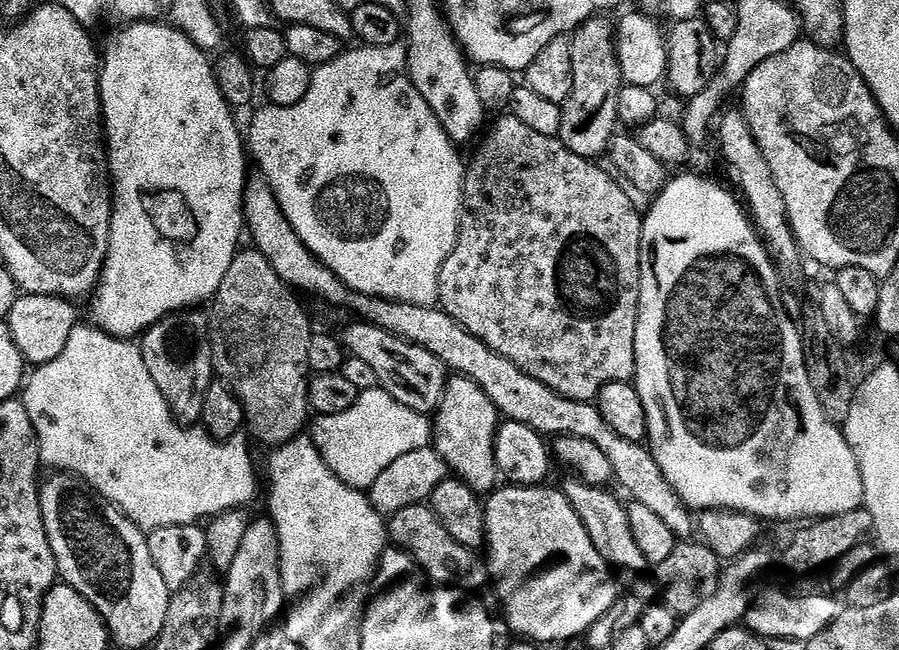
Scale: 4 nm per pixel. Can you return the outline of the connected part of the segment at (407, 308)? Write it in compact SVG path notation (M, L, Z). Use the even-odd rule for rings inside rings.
M253 175L247 181L244 189L244 219L247 235L252 235L251 243L256 251L267 258L270 266L274 266L274 270L284 279L285 284L301 293L310 292L328 304L341 304L344 308L353 308L360 315L357 317L363 318L367 323L374 324L377 328L386 330L392 336L402 338L406 342L417 344L419 348L430 350L448 365L449 369L479 384L496 404L501 417L522 422L548 438L577 436L594 442L594 446L598 446L602 454L606 454L615 479L620 479L632 491L631 499L635 503L650 506L650 510L654 510L654 514L658 514L658 518L662 518L666 526L670 526L676 537L691 537L688 535L691 534L692 528L694 532L693 513L676 493L667 474L660 469L660 463L653 456L651 447L645 446L639 440L624 438L600 413L595 403L571 400L555 392L550 386L523 372L514 362L486 346L474 334L467 332L455 315L439 307L401 304L398 300L382 300L375 296L366 296L363 292L353 292L325 266L324 261L304 245L302 238L298 238L294 226L290 226L286 214L280 209L276 193L263 175Z

